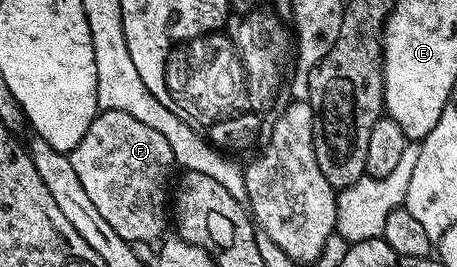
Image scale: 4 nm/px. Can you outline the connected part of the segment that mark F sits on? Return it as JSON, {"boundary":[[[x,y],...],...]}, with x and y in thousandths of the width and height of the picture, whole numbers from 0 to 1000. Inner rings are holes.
{"boundary":[[[217,412],[193,498],[184,498],[175,543],[151,584],[201,768],[278,910],[317,918],[333,888],[365,876],[368,749],[385,614],[376,543],[341,483],[280,423]]]}

